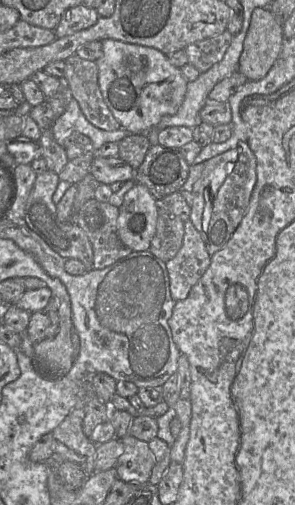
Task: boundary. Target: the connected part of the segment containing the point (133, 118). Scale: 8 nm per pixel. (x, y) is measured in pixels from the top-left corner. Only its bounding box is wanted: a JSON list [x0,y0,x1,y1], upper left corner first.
[95,39,188,134]

